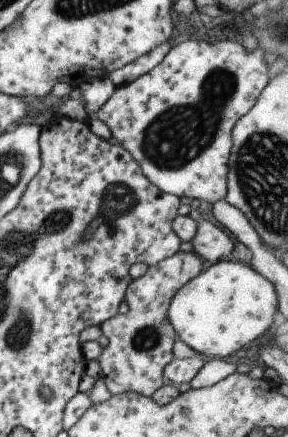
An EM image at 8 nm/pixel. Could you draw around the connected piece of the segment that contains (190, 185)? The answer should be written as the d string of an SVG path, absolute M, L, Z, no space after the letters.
M192 36L191 40L185 40L178 43L178 45L174 45L168 51L168 55L164 57L162 63L156 65L154 69L151 69L148 73L136 79L136 81L132 81L128 85L116 86L112 97L109 97L108 101L96 111L94 118L104 121L110 129L111 137L126 148L128 153L131 153L132 157L140 164L141 170L150 183L153 183L166 193L176 195L176 197L183 199L183 201L191 202L192 204L198 204L200 201L203 201L214 205L218 201L226 200L226 195L228 195L227 173L228 157L230 157L230 150L232 149L232 130L236 123L254 107L258 96L262 93L262 89L269 82L268 72L271 65L268 65L266 61L268 55L260 45L257 45L253 52L249 52L242 43L237 41L222 40L210 42L206 38L196 40Z

